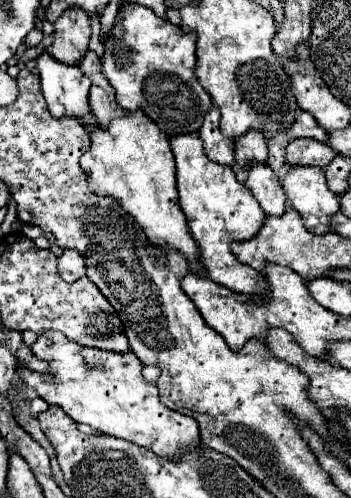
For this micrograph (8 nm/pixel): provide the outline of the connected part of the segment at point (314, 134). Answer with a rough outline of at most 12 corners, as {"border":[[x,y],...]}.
{"border":[[308,112],[300,116],[290,128],[296,138],[312,138],[328,142],[328,132],[316,124]]}

